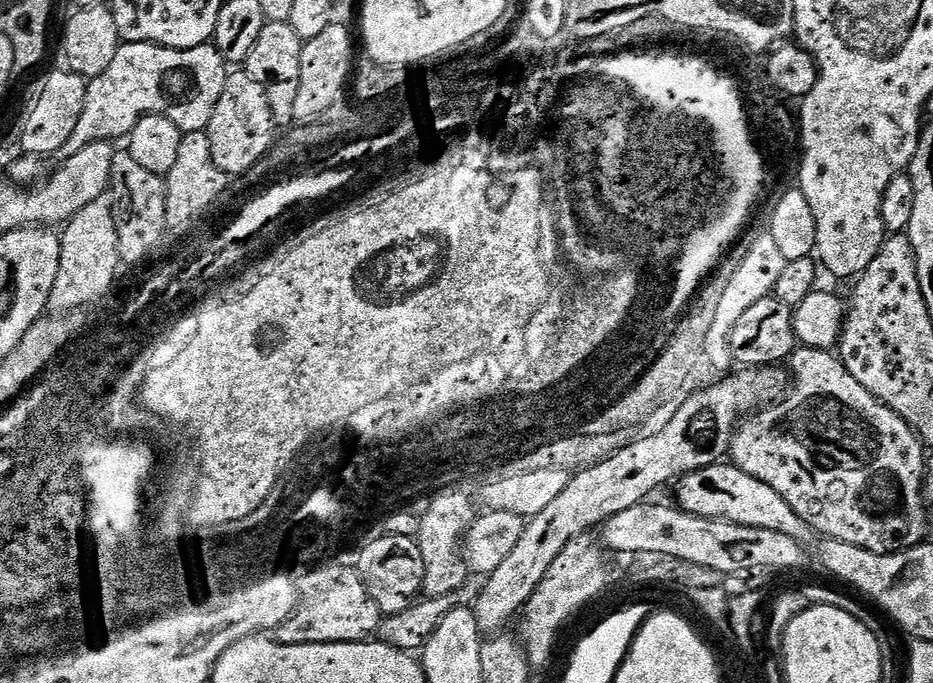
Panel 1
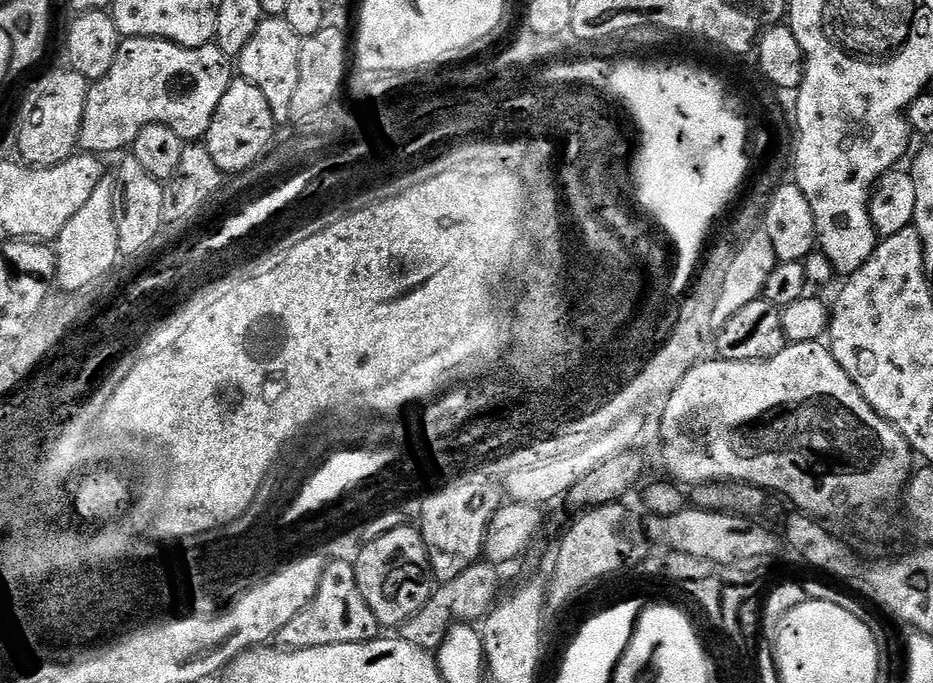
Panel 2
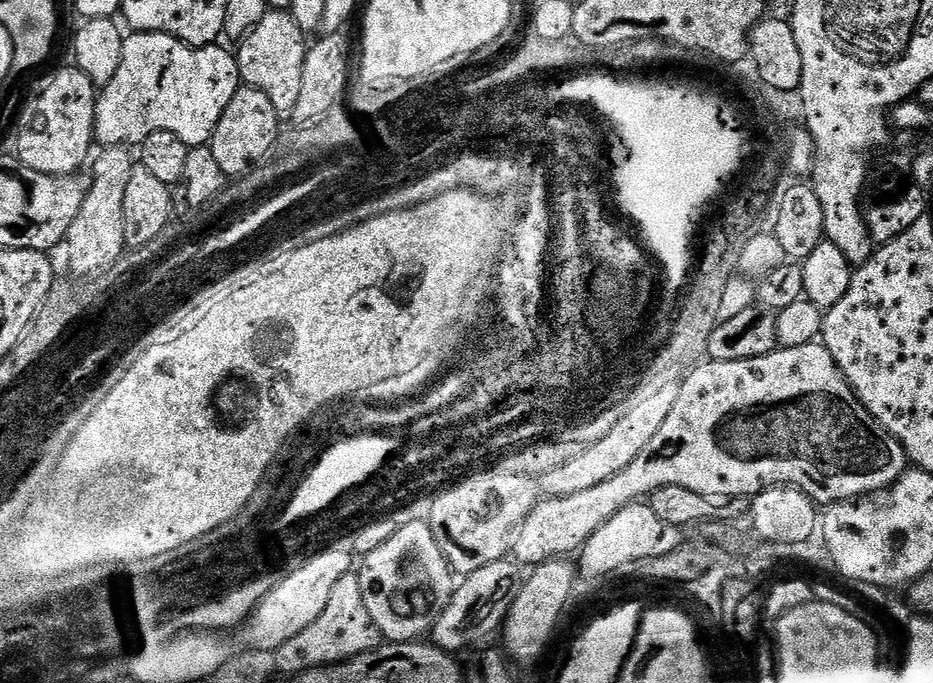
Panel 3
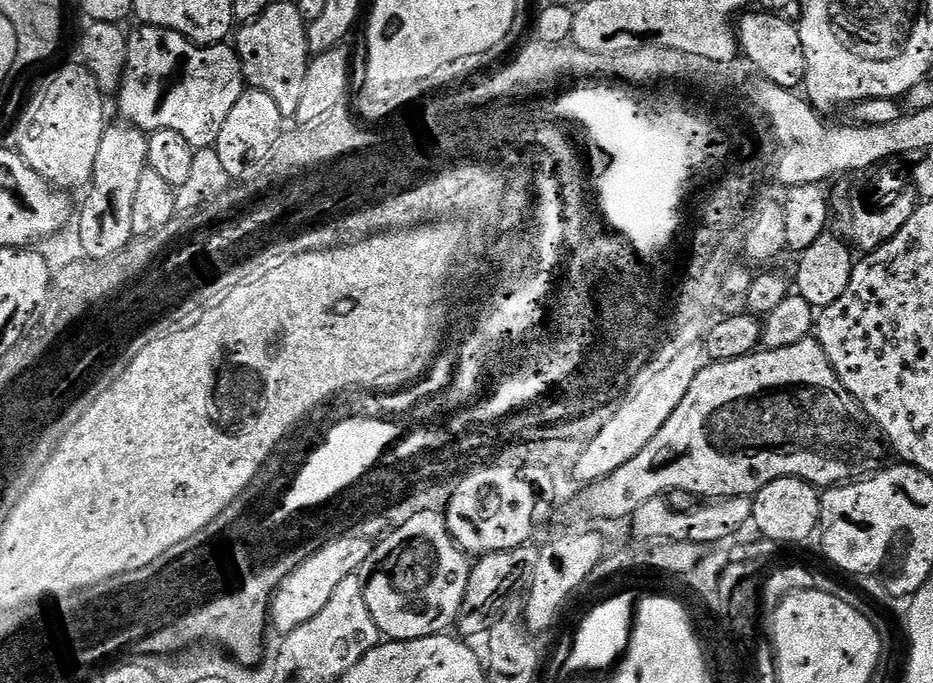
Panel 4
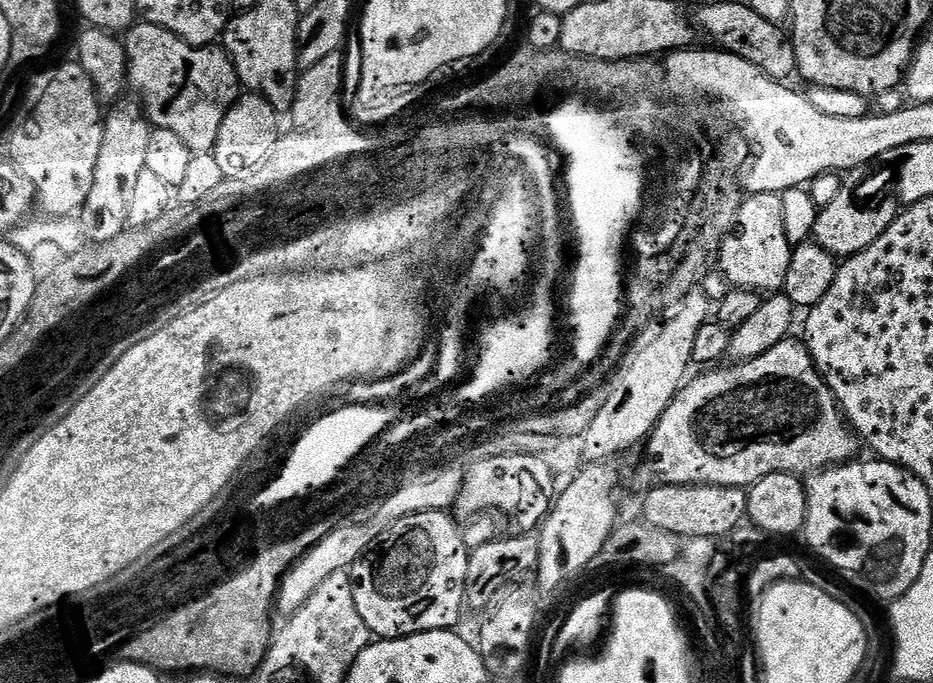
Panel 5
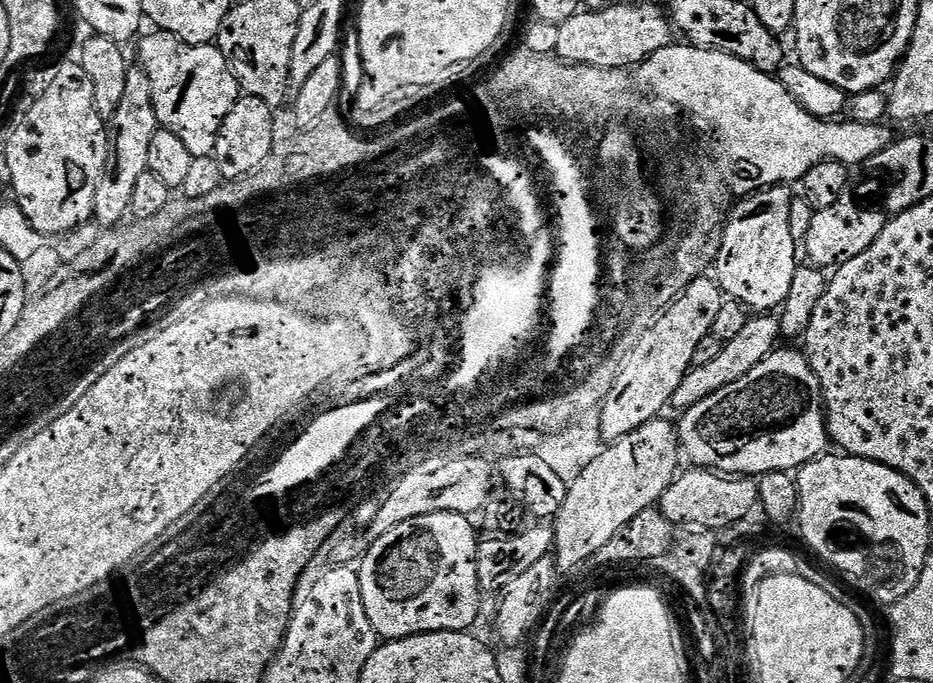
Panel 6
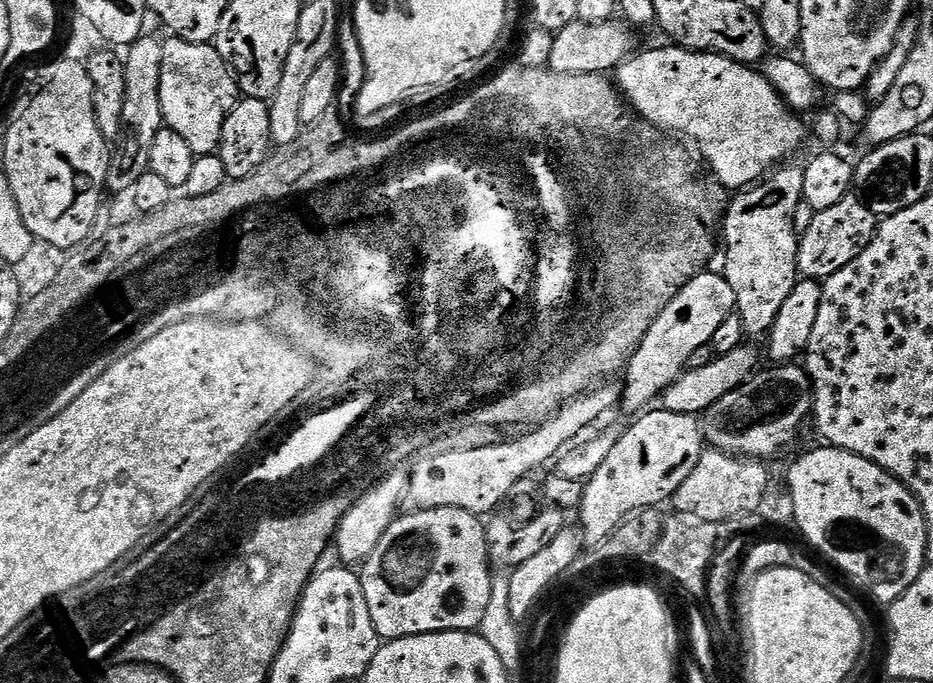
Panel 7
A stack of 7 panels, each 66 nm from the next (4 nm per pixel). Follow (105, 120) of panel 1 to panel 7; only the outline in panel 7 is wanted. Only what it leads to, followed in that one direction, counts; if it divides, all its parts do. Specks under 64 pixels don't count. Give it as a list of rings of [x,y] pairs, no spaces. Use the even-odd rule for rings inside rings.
[[[179,38],[168,39],[172,40],[163,41],[160,83],[164,123],[170,130],[182,134],[182,138],[190,142],[190,150],[194,150],[197,156],[211,156],[220,147],[222,126],[242,93],[232,69],[212,44],[191,44]]]

